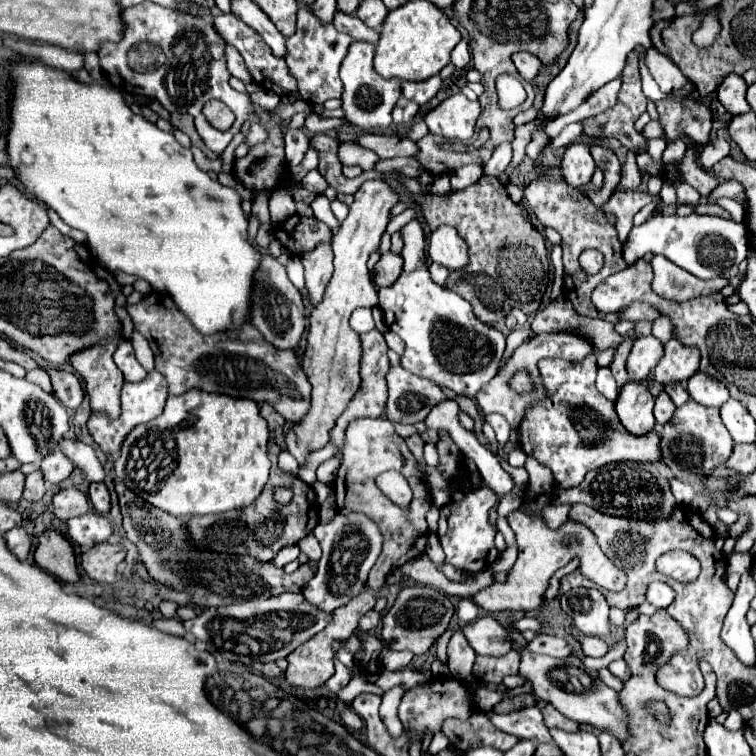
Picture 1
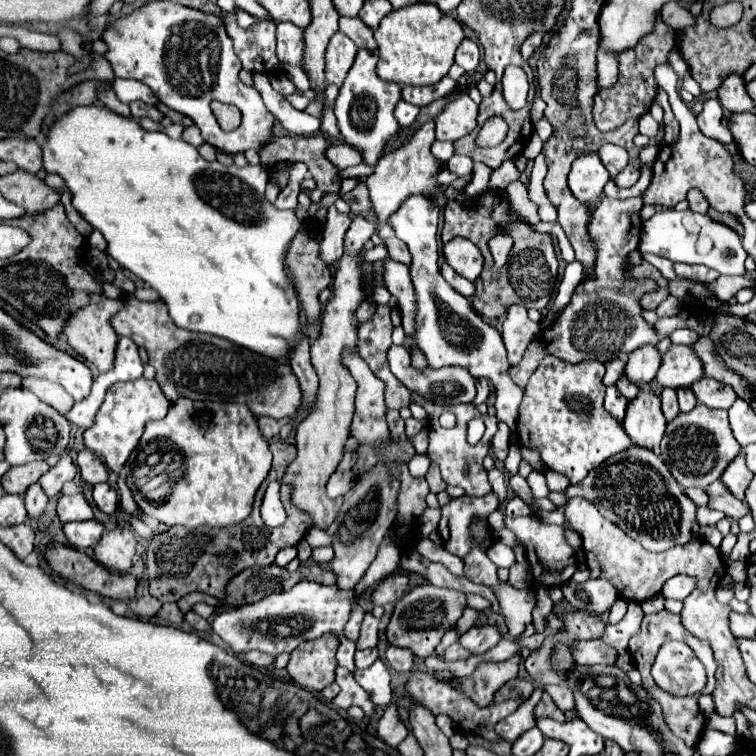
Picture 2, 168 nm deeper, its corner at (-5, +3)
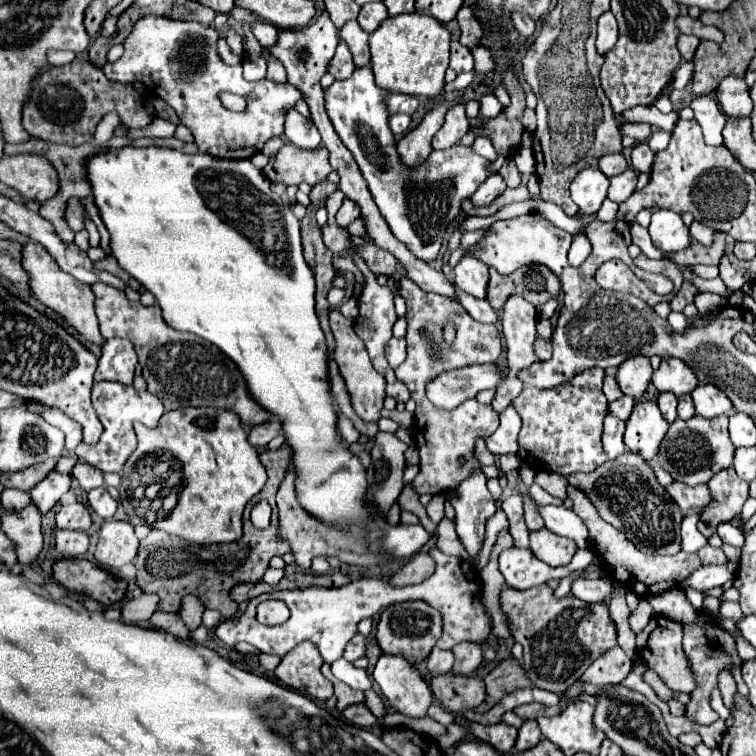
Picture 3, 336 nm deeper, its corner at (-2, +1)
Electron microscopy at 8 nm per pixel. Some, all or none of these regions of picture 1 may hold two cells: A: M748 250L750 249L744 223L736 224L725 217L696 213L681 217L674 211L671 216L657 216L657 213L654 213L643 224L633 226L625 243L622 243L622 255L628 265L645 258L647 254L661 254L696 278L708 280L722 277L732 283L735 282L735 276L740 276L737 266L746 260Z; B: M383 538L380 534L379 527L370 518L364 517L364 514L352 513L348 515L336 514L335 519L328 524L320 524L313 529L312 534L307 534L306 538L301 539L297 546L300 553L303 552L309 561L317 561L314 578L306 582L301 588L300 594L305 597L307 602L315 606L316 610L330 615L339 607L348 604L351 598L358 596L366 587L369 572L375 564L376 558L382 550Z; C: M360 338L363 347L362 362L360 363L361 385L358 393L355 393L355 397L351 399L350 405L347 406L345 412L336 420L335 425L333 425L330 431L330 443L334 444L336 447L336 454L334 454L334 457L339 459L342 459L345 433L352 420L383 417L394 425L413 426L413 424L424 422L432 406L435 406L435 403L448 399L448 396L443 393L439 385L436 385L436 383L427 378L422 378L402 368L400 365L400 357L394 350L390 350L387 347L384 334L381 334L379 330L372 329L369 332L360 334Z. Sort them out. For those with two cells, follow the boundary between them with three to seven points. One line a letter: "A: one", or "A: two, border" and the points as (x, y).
A: one
B: two, border (312, 532), (321, 549), (318, 561)
C: two, border (388, 348), (386, 354), (390, 367), (385, 377), (387, 398), (382, 416)

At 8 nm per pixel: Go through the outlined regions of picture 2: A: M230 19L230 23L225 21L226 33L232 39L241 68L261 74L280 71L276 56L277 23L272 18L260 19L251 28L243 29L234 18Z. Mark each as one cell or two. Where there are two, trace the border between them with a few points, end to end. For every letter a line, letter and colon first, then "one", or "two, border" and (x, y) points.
A: one

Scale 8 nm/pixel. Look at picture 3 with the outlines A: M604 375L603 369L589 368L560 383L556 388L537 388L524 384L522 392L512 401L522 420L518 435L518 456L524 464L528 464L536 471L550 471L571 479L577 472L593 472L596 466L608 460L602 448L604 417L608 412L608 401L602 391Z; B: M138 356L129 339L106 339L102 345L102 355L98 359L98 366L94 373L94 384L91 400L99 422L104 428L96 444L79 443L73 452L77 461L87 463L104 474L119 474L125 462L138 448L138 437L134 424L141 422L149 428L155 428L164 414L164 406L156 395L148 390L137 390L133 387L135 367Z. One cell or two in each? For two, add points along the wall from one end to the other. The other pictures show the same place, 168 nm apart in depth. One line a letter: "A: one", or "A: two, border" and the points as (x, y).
A: one
B: two, border (94, 382), (110, 380), (123, 384), (132, 384)

